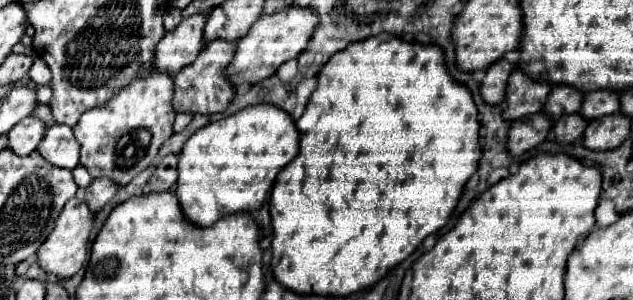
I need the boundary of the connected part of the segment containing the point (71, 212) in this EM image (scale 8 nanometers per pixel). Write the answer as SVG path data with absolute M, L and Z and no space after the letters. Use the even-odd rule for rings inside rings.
M73 197L69 203L65 203L63 211L55 219L53 231L49 233L45 243L39 247L37 265L61 281L73 277L83 267L83 263L87 259L87 245L89 245L91 227L93 227L93 213L89 211L89 207L85 207L83 201L79 203L79 199Z

